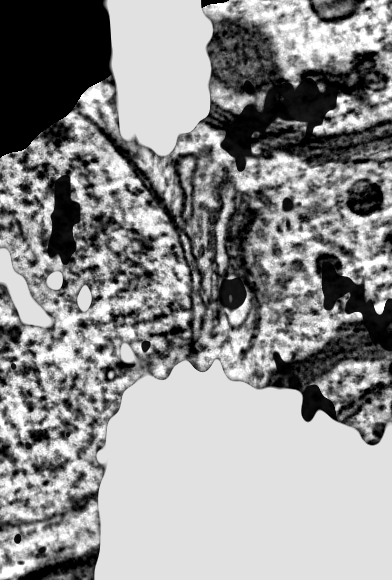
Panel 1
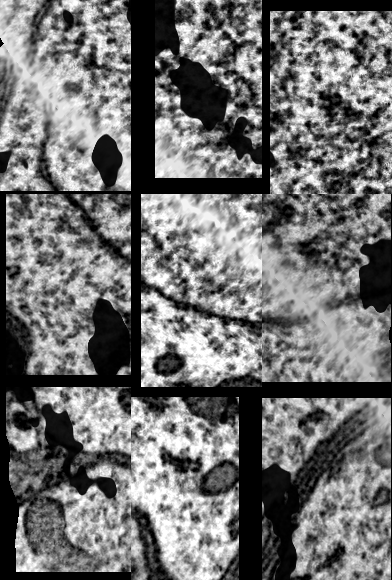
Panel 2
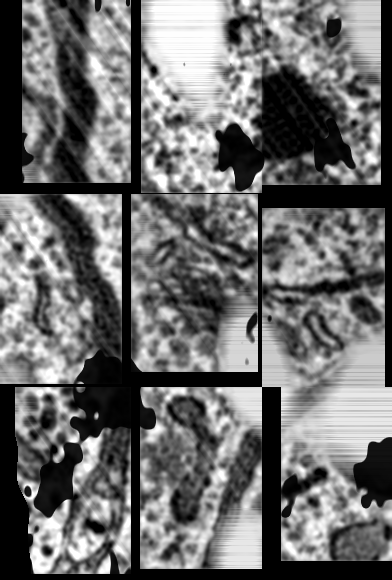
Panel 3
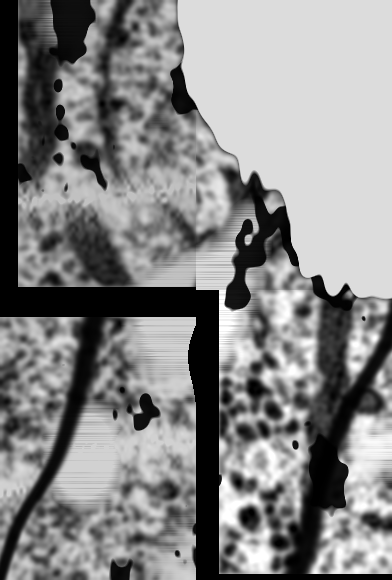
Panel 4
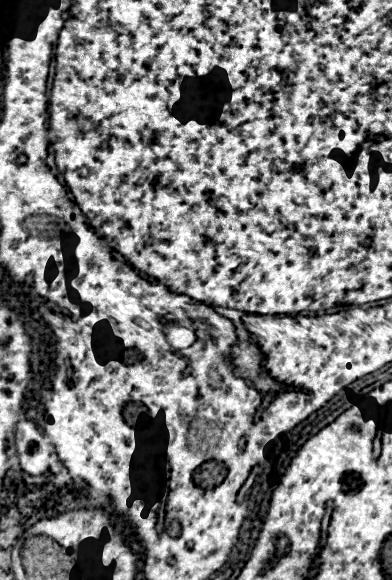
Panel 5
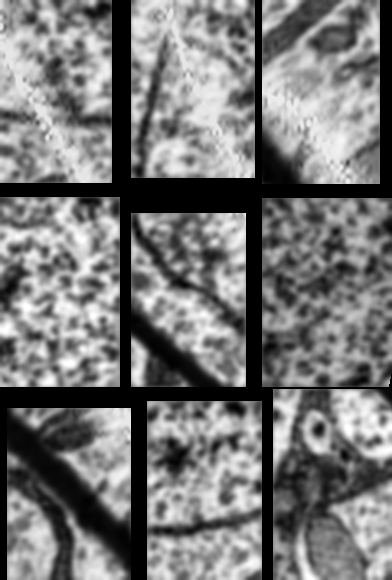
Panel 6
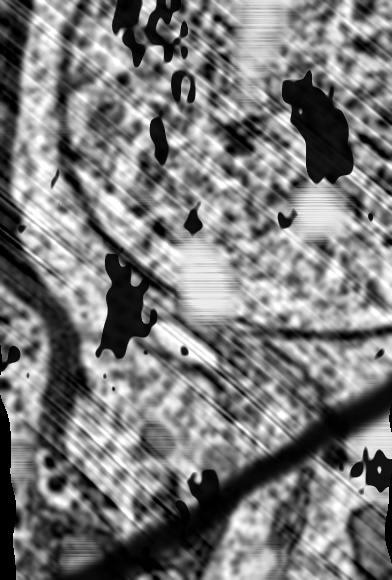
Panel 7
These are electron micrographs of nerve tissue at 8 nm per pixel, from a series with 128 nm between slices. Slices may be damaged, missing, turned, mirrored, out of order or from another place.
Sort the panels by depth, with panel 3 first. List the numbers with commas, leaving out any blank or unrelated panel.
3, 4, 1, 7, 5, 6, 2

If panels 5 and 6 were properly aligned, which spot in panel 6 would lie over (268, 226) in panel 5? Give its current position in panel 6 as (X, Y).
(98, 25)

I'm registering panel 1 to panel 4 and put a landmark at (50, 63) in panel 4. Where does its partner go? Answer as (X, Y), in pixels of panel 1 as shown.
(82, 548)

